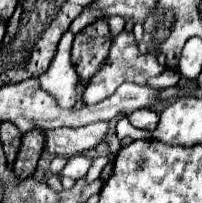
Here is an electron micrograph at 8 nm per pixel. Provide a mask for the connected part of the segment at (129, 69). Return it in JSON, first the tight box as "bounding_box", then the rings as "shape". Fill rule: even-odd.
{"bounding_box":[82,31,166,105],"shape":[[[122,31],[118,37],[114,37],[112,47],[110,47],[110,55],[108,55],[106,63],[104,63],[102,69],[92,77],[92,81],[86,85],[84,95],[82,95],[82,101],[84,101],[84,105],[94,105],[94,103],[98,103],[98,101],[110,97],[124,81],[146,85],[148,79],[160,75],[164,69],[166,69],[166,67],[156,61],[156,53],[154,53],[154,51],[148,53],[148,55],[142,55],[142,53],[138,51],[138,45],[134,43],[134,35]]]}

